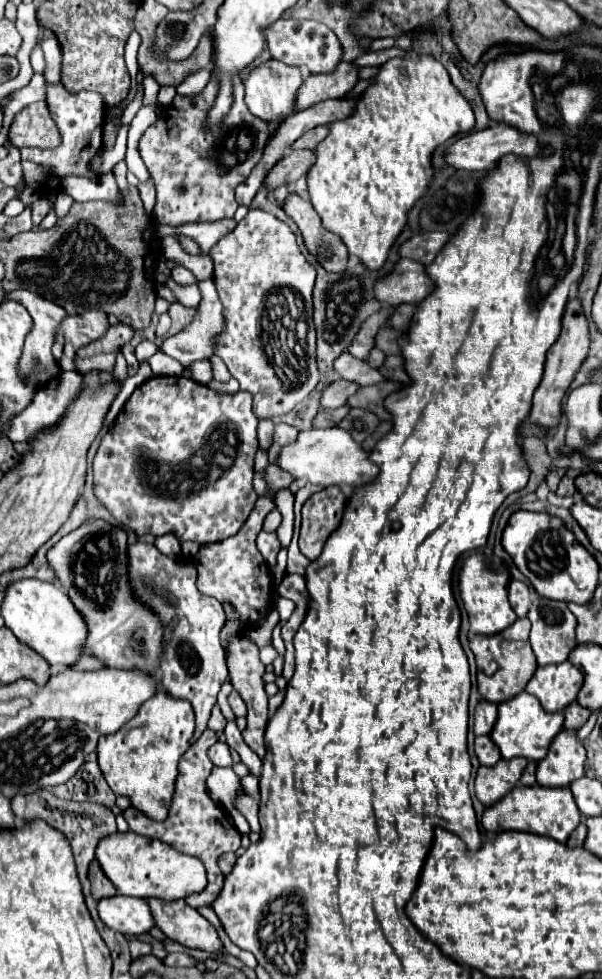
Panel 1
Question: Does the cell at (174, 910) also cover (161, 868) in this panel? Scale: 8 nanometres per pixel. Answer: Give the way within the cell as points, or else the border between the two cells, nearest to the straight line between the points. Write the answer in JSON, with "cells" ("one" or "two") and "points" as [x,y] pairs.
{"cells":"two","points":[[145,899],[150,897],[157,897],[166,901],[185,900]]}

